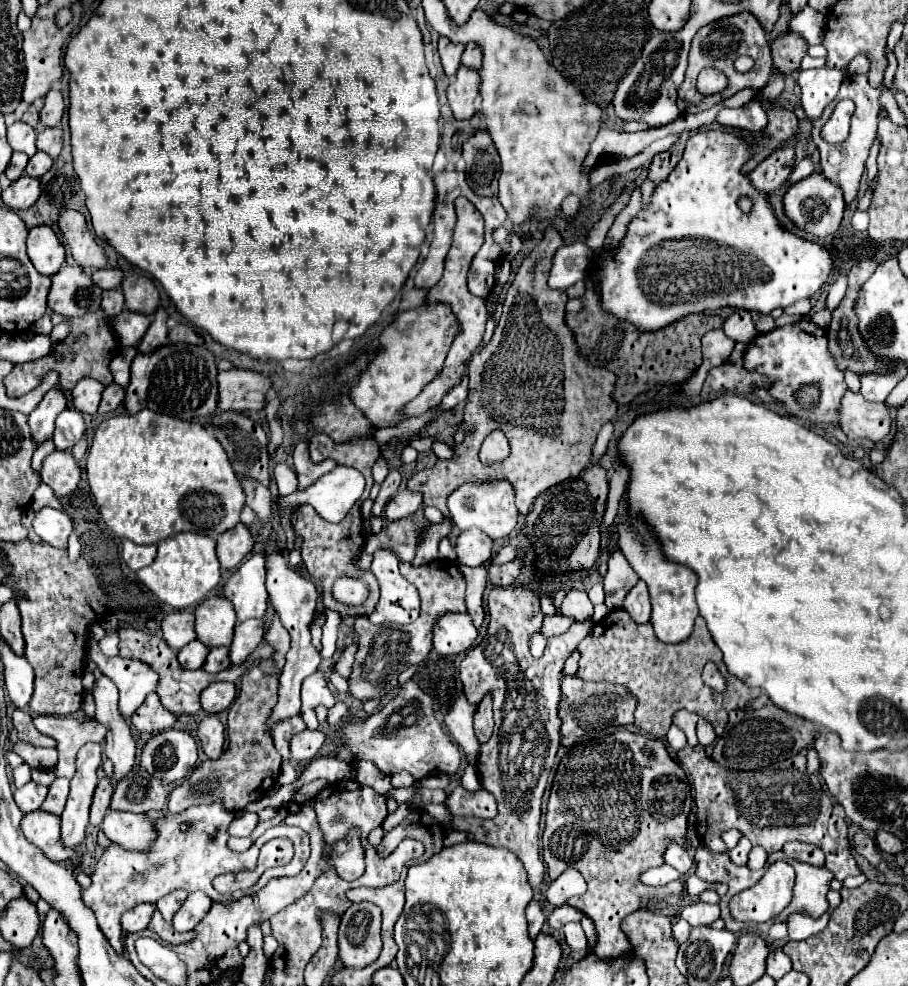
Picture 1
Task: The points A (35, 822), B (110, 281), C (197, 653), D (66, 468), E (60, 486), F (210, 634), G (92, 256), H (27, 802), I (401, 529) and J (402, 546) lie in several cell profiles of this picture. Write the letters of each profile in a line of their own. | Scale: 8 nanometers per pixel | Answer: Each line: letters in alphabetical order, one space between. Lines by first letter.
A
B
C
D E
F
G
H
I J

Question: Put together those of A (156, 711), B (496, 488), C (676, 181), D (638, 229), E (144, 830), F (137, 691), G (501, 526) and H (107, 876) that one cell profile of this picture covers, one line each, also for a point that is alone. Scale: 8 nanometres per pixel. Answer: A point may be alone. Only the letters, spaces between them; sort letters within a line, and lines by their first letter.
A
B G
C D
E
F
H

